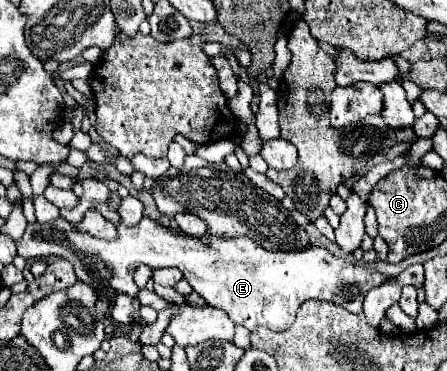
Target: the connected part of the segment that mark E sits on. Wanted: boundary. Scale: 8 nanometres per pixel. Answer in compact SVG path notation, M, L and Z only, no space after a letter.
M147 216L139 222L139 226L131 226L131 228L119 226L117 230L119 230L119 238L115 242L103 242L103 240L99 240L87 232L79 232L73 222L67 222L63 218L57 218L53 222L45 222L45 224L35 222L35 224L29 224L23 238L17 240L17 252L25 260L47 258L47 256L67 258L73 264L75 274L81 282L85 282L93 288L108 287L117 290L117 292L135 296L135 298L137 298L139 288L133 284L133 272L139 264L147 264L149 268L171 268L171 266L175 266L189 280L193 290L199 292L207 300L209 306L227 312L235 324L241 324L247 330L255 330L259 326L275 330L275 332L287 330L293 324L295 312L299 310L299 306L311 298L327 300L327 302L331 300L335 304L341 304L351 314L361 314L365 294L371 288L377 288L389 280L389 276L385 276L381 272L369 270L367 266L351 264L349 260L337 258L329 250L317 248L317 246L311 246L303 252L267 252L257 242L251 242L251 238L215 238L215 236L211 236L211 246L205 246L203 238L179 236L179 234L171 232L169 228L149 220Z

